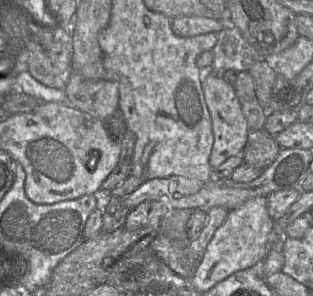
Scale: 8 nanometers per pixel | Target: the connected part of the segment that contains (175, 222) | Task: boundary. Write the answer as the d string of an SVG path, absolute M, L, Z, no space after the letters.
M169 209L162 219L159 232L149 248L173 272L185 279L192 278L192 271L180 264L183 251L190 242L186 232L186 223L195 209Z

